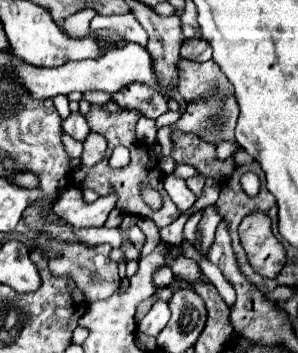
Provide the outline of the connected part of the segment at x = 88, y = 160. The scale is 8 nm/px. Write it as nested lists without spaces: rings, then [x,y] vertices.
[[[91,132],[87,138],[85,138],[85,150],[83,150],[83,164],[85,166],[93,166],[97,162],[101,162],[105,158],[105,152],[107,152],[107,142],[101,134],[97,132]]]

